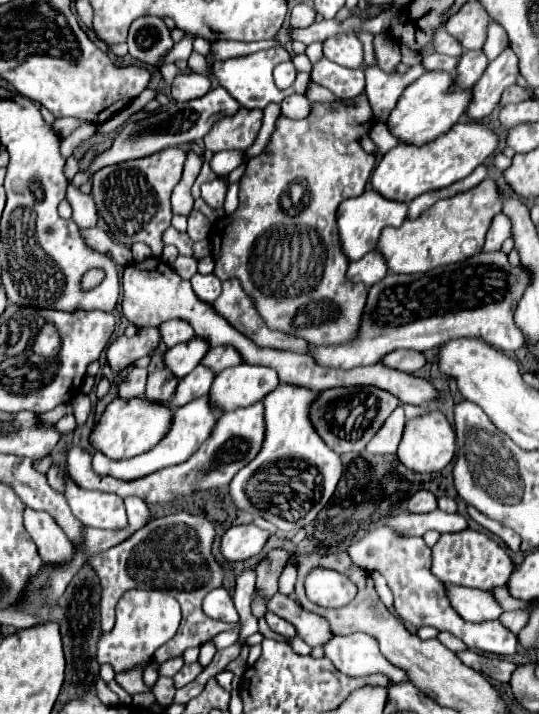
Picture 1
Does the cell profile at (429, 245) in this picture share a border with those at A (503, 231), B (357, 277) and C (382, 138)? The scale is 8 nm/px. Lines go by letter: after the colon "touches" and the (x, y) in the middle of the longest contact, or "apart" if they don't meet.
A: touches (487, 230)
B: touches (382, 260)
C: apart

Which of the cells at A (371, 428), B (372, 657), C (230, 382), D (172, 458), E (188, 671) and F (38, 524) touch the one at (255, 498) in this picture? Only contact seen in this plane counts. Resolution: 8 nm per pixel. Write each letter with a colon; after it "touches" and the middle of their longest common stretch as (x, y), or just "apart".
A: touches (317, 432)
B: apart
C: touches (270, 391)
D: apart
E: apart
F: apart

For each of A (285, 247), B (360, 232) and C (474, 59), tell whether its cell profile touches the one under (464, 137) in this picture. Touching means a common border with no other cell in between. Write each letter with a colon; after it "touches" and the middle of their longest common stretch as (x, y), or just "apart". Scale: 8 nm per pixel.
A: touches (372, 171)
B: touches (386, 197)
C: apart

